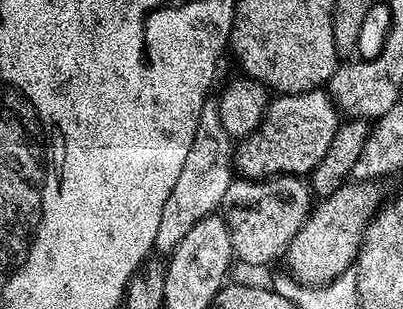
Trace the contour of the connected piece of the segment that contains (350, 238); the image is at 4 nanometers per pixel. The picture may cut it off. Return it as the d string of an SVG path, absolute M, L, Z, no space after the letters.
M349 182L323 197L288 246L287 271L303 284L324 285L353 267L360 254L360 243L364 241L364 231L381 207L380 187L376 182Z

